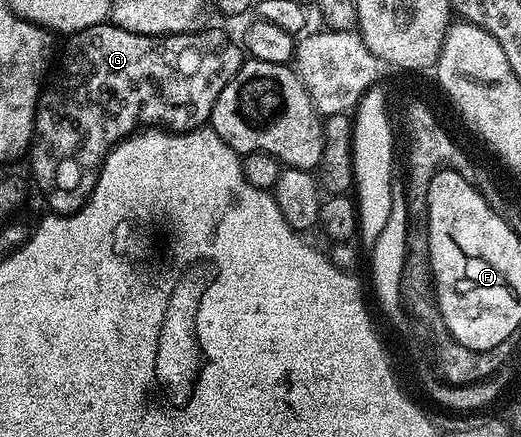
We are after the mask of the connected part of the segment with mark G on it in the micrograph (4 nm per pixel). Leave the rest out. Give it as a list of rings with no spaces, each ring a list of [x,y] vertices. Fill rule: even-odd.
[[[103,24],[100,26],[89,26],[86,30],[80,30],[69,39],[66,46],[66,59],[62,62],[62,67],[58,70],[58,75],[54,78],[54,83],[47,85],[41,96],[38,98],[38,111],[34,117],[34,141],[30,143],[28,159],[30,158],[30,170],[34,173],[34,182],[42,189],[42,194],[46,197],[49,209],[55,214],[75,214],[79,208],[90,198],[90,193],[94,191],[94,185],[98,179],[98,169],[106,159],[106,153],[119,142],[130,137],[131,134],[141,131],[143,128],[161,128],[171,132],[181,132],[184,130],[196,130],[200,126],[205,126],[210,121],[210,113],[216,104],[216,96],[224,92],[224,84],[236,76],[236,72],[242,67],[244,61],[244,50],[237,41],[234,41],[226,34],[222,28],[207,28],[198,34],[163,34],[161,38],[148,36],[147,34],[137,34],[121,30],[119,26],[113,24]]]

